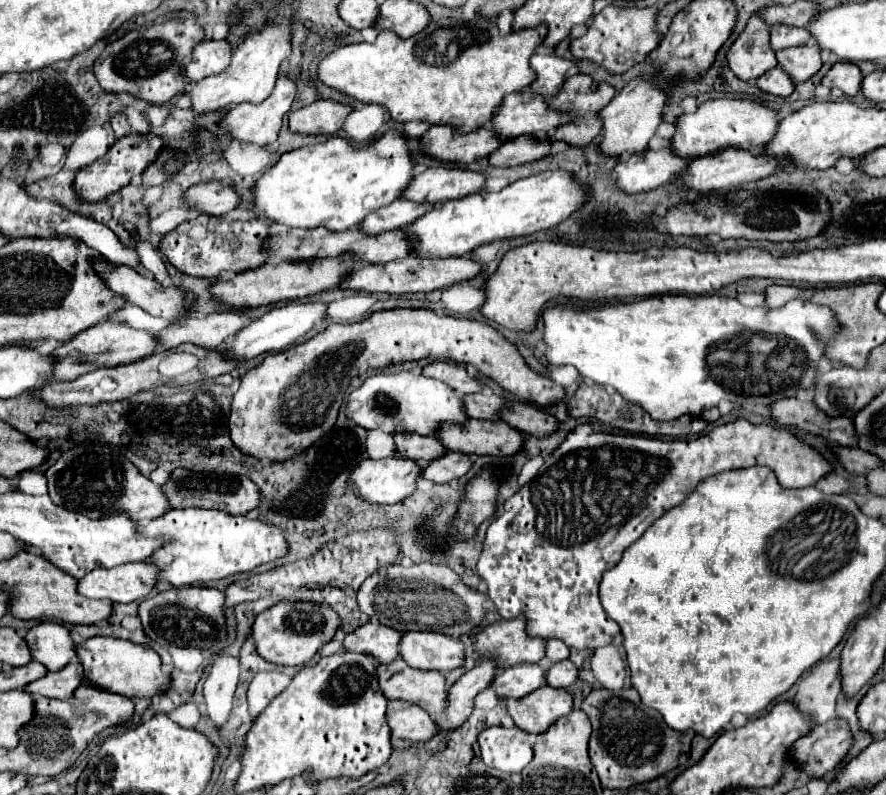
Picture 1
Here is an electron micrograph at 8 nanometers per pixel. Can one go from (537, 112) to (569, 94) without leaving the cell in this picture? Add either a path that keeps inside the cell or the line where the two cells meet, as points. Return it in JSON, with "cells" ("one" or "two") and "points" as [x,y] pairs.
{"cells":"two","points":[[545,97],[545,103],[547,107],[551,109],[551,111],[561,113],[566,117]]}

